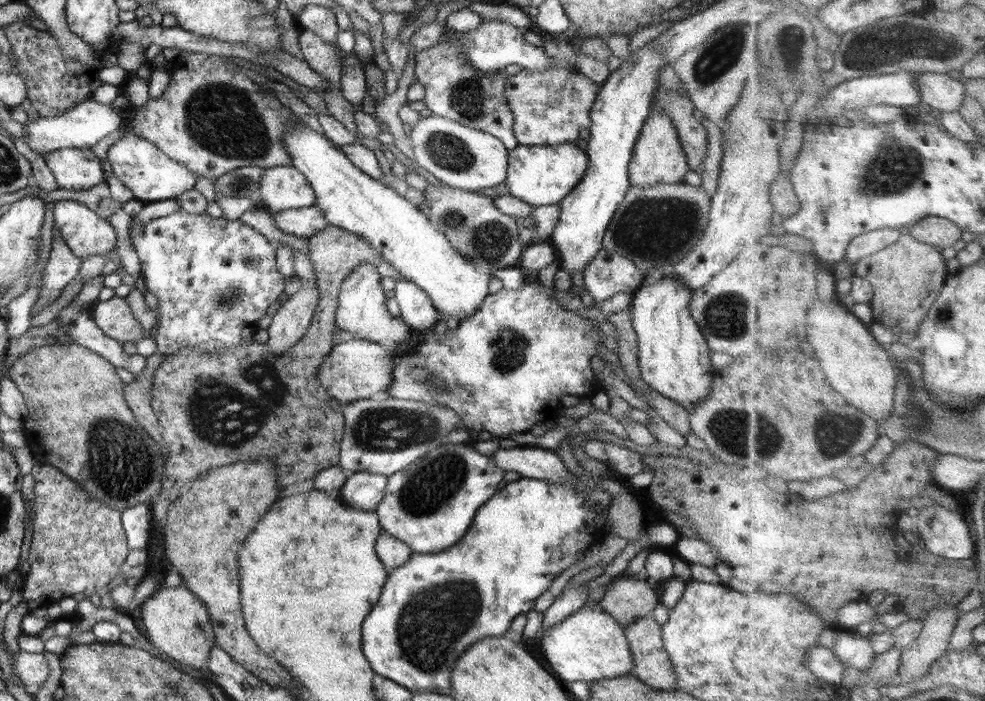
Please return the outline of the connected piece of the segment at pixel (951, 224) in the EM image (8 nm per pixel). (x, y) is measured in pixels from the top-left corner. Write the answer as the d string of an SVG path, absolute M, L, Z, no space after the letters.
M928 217L922 222L910 228L911 235L941 249L954 246L958 240L962 240L961 226L958 226L953 220L942 217Z

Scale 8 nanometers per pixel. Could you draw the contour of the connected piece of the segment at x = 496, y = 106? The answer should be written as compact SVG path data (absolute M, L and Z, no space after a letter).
M440 40L432 48L415 54L415 78L425 88L423 103L426 113L452 119L464 126L483 130L499 138L509 150L519 145L513 124L514 113L504 96L509 76L505 71L483 73L466 64L466 58L456 43Z

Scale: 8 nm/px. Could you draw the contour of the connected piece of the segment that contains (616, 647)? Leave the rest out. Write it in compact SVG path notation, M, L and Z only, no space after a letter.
M594 602L580 607L564 620L551 626L539 640L540 652L550 664L552 674L559 680L571 682L594 682L604 678L620 678L632 675L632 653L622 626L611 614L604 612Z

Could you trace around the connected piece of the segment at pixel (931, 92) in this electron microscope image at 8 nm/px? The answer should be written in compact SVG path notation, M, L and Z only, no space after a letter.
M916 73L917 85L921 90L923 101L941 112L960 110L964 104L967 83L952 78L944 73Z

